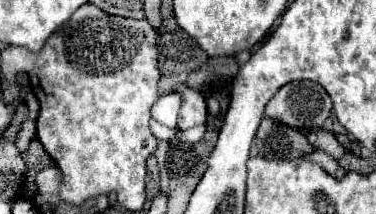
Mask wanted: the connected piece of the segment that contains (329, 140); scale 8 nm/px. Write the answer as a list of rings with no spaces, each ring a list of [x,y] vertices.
[[[317,130],[317,132],[311,132],[309,136],[309,142],[313,144],[313,148],[317,148],[317,150],[323,150],[323,152],[327,152],[327,154],[331,154],[333,158],[341,158],[343,156],[343,146],[335,140],[335,136],[331,134],[331,132],[327,132],[327,130]]]

